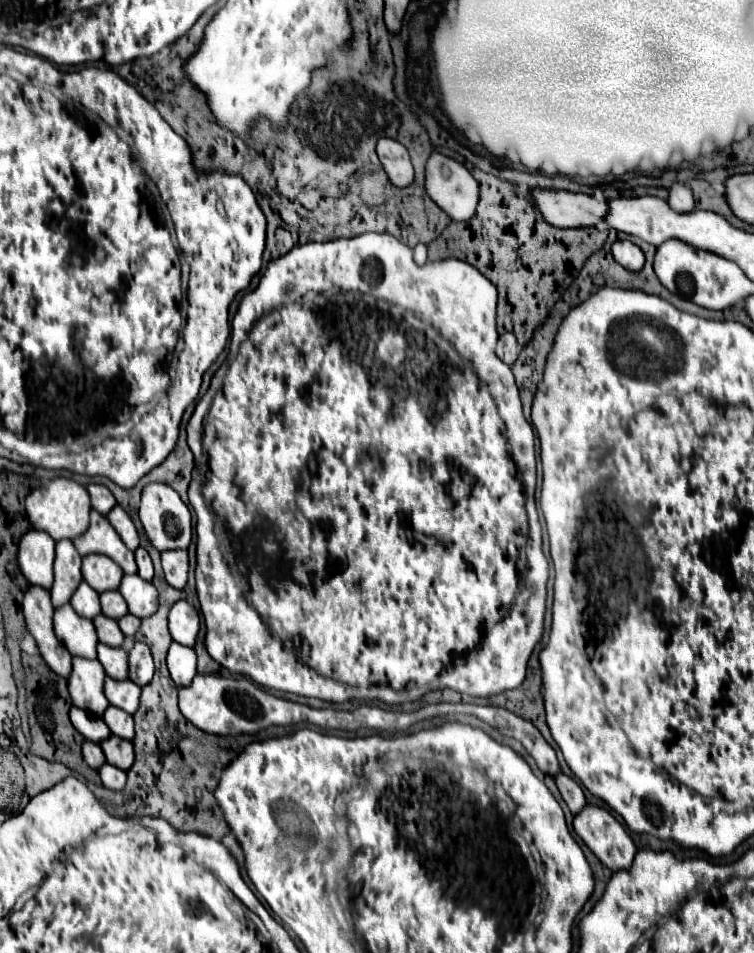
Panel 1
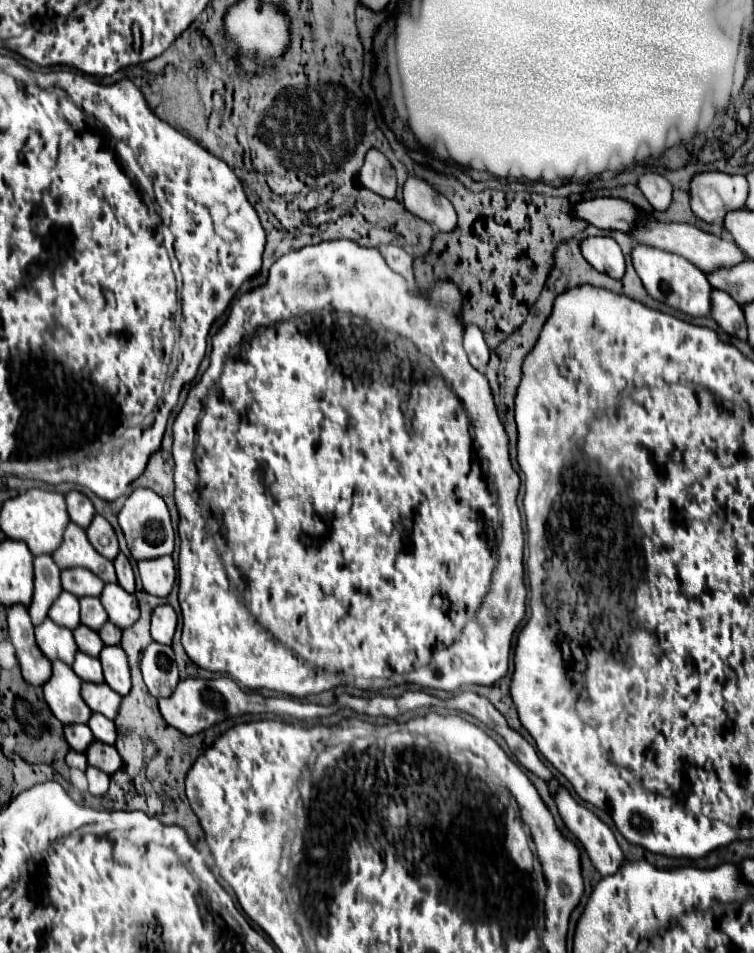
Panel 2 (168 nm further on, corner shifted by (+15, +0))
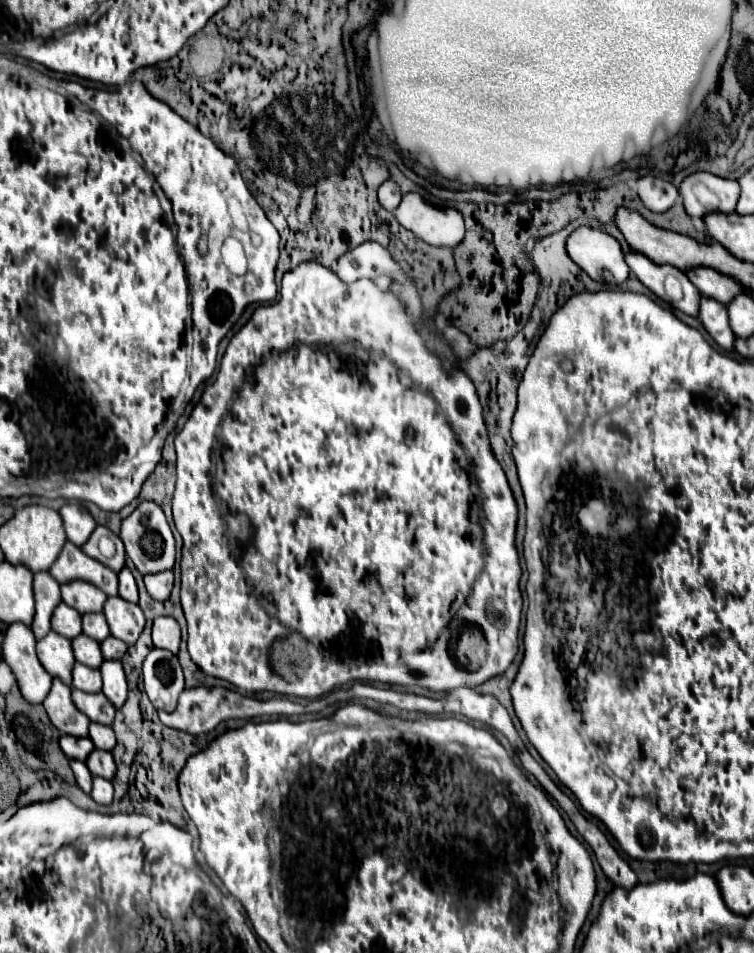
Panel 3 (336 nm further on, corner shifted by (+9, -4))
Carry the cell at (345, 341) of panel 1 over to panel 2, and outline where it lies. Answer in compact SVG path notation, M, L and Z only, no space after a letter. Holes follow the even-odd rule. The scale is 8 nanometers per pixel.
M352 240L320 242L320 244L304 246L304 248L300 248L300 250L290 250L290 252L284 254L278 262L272 264L272 268L270 268L270 278L268 278L266 286L254 288L254 290L246 292L242 298L238 298L238 300L234 302L232 310L230 310L230 314L228 314L228 322L226 322L226 324L218 330L218 334L212 338L212 354L210 354L210 366L208 366L208 370L202 374L200 382L190 390L186 404L182 406L180 414L178 414L176 420L174 420L174 448L172 448L172 454L174 454L174 462L176 462L176 468L174 468L174 486L176 486L176 488L174 488L174 500L176 500L176 508L178 508L179 514L178 535L180 538L180 552L178 558L178 601L180 608L182 608L182 646L184 646L186 654L190 656L190 660L192 660L196 666L206 668L206 670L210 670L210 672L226 674L226 676L230 676L232 680L240 682L242 686L246 686L246 688L250 688L250 690L258 690L258 688L274 690L274 688L276 688L274 692L294 698L305 698L308 695L319 694L341 685L355 686L363 690L373 689L373 691L379 691L380 689L408 684L409 682L424 686L424 688L435 688L446 692L454 692L457 688L460 688L460 686L464 686L464 684L482 684L482 686L490 686L490 684L494 684L494 682L498 682L500 678L506 676L506 672L508 672L508 656L510 656L510 648L512 648L512 636L514 636L514 630L518 628L518 624L520 624L522 618L524 618L524 610L526 610L526 608L524 608L524 602L526 602L526 594L528 594L526 584L524 584L524 566L522 566L524 532L522 532L520 512L518 512L518 506L516 506L516 494L518 494L518 488L520 488L520 478L518 478L518 474L514 472L514 468L512 468L512 464L510 464L510 458L508 458L508 438L506 438L506 430L504 430L502 422L498 420L498 414L496 414L496 408L494 408L494 400L492 400L492 392L490 392L488 380L486 380L484 374L480 374L476 368L472 368L472 364L468 362L468 356L466 356L466 352L464 352L464 348L462 348L464 324L458 320L460 310L462 310L462 294L460 294L460 290L458 290L458 286L456 286L454 282L448 282L448 280L446 280L446 282L436 282L436 284L430 288L428 294L410 296L410 294L408 294L406 280L404 280L402 276L394 274L394 272L386 266L386 262L384 262L384 258L382 258L382 254L380 254L378 250L358 246L358 244L352 242ZM324 308L327 308L327 312ZM318 310L324 310L324 312L318 312ZM300 312L316 312L316 314L302 314L302 316L298 316ZM338 312L348 312L348 314L338 314ZM294 316L296 316L296 318L294 318ZM290 318L292 318L292 320L290 320ZM284 320L286 320L286 322L284 322ZM276 322L280 322L280 324L276 324ZM268 324L274 324L274 326L268 326ZM258 326L268 326L268 328L258 328ZM256 328L258 328L258 330L256 330ZM254 330L256 330L256 334L252 336ZM248 336L252 336L252 338L248 340ZM400 336L408 338L416 348L414 348L408 340L404 340L404 338L400 338ZM242 340L248 340L248 342L242 344L240 356L238 356L238 358L230 358L230 360L226 362L226 366L224 366L224 360L226 360L228 352L230 352L234 346L238 346ZM222 366L224 366L224 372L222 372ZM378 368L380 368L380 370L378 370ZM436 370L440 372L440 376L444 376L446 382L438 376ZM220 372L222 372L222 378L220 378ZM364 372L366 372L366 374L364 374ZM420 374L422 374L422 376L420 376ZM416 376L418 376L418 382L416 382ZM218 378L220 378L220 382L218 382L218 394L212 394L212 396L208 398L208 388L210 388ZM448 384L450 384L452 390L448 388ZM433 393L434 406L431 406ZM378 394L380 394L380 396L378 396ZM454 394L456 394L456 396L454 396ZM206 398L208 398L208 402L206 402L206 408L204 408L202 400L206 400ZM458 400L464 404L464 410L468 412L468 418L466 418L464 410L462 410L460 416L458 416L458 408L460 408L460 402L458 402ZM202 408L204 408L204 416L202 416L202 422L200 422ZM468 420L470 420L470 422L468 422ZM198 422L200 422L200 434L198 434L198 446L196 446ZM470 424L472 424L472 434L470 434ZM400 428L406 428L406 430L404 430L400 436L397 436L396 430L400 430ZM472 436L474 436L474 446L472 446ZM500 444L504 444L504 448L500 448ZM194 448L196 448L196 460L194 460ZM474 448L476 448L476 452L488 462L488 474L494 476L492 480L494 480L494 484L496 484L496 494L494 494L494 490L492 490L492 488L486 484L486 480L484 480L484 474L482 474L482 468L480 468L480 460L478 460ZM196 464L198 464L198 470L196 470ZM198 474L200 474L200 484L198 484ZM198 490L200 490L200 502L202 502L204 510L208 512L208 530L210 530L210 534L214 536L214 540L218 540L218 554L222 554L222 557L216 554L216 544L214 544L212 536L210 536L208 530L206 530L206 522L204 522L204 518L202 518L202 508L200 508L200 504L198 504ZM496 496L498 496L498 508L496 508ZM212 508L216 508L216 512L212 512ZM498 510L500 510L500 530L502 530L502 538L498 540L498 562L496 562ZM214 516L216 516L216 518L214 518ZM186 540L188 540L188 542L186 542ZM184 544L186 544L186 546L184 546ZM494 566L496 566L496 568L494 568ZM218 568L220 568L220 570L218 570ZM492 572L494 572L494 574L492 574ZM490 578L492 578L492 584L490 584ZM488 586L490 586L490 588L488 588ZM482 598L484 598L484 600L482 600ZM244 604L246 604L246 606L244 606ZM480 604L482 604L482 606L480 606ZM248 610L250 610L258 620L256 620ZM476 610L478 610L478 612L476 612ZM474 612L476 612L476 616L472 616ZM468 616L472 616L472 620L468 620ZM466 622L468 622L468 624L466 624ZM262 624L264 624L268 630L266 630ZM464 624L466 624L466 626L464 626ZM462 628L464 628L464 630L462 630ZM300 630L302 630L302 636L300 636ZM460 630L462 630L462 632L460 632ZM442 632L452 632L454 638L456 638L458 634L460 634L460 636L454 640L454 644L452 644L450 648L441 650L441 642L438 640L448 638L446 634L441 636ZM250 644L254 644L256 648L246 648L246 646L250 646ZM419 644L428 644L428 650L426 649L424 652L419 652ZM500 644L504 646L502 650L498 650ZM246 654L250 654L250 656L246 656ZM304 660L306 660L306 662L304 662ZM310 664L314 664L318 670L324 670L324 672L332 672L332 674L350 674L350 676L324 676L324 672L318 672L318 670L312 668Z

